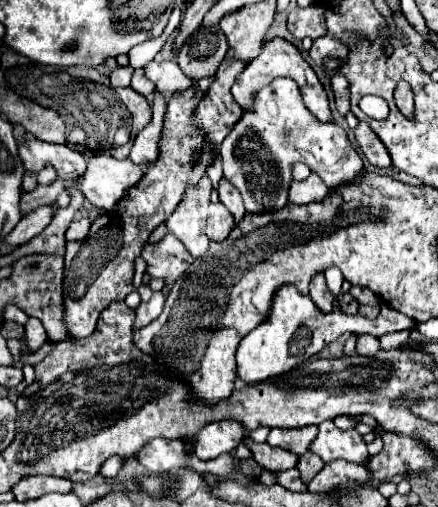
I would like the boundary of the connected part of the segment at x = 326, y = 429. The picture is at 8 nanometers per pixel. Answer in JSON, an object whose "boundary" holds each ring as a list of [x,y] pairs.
{"boundary":[[[331,420],[319,424],[319,434],[309,450],[319,454],[325,462],[343,458],[355,464],[365,464],[369,458],[363,436],[355,430],[339,430]]]}

